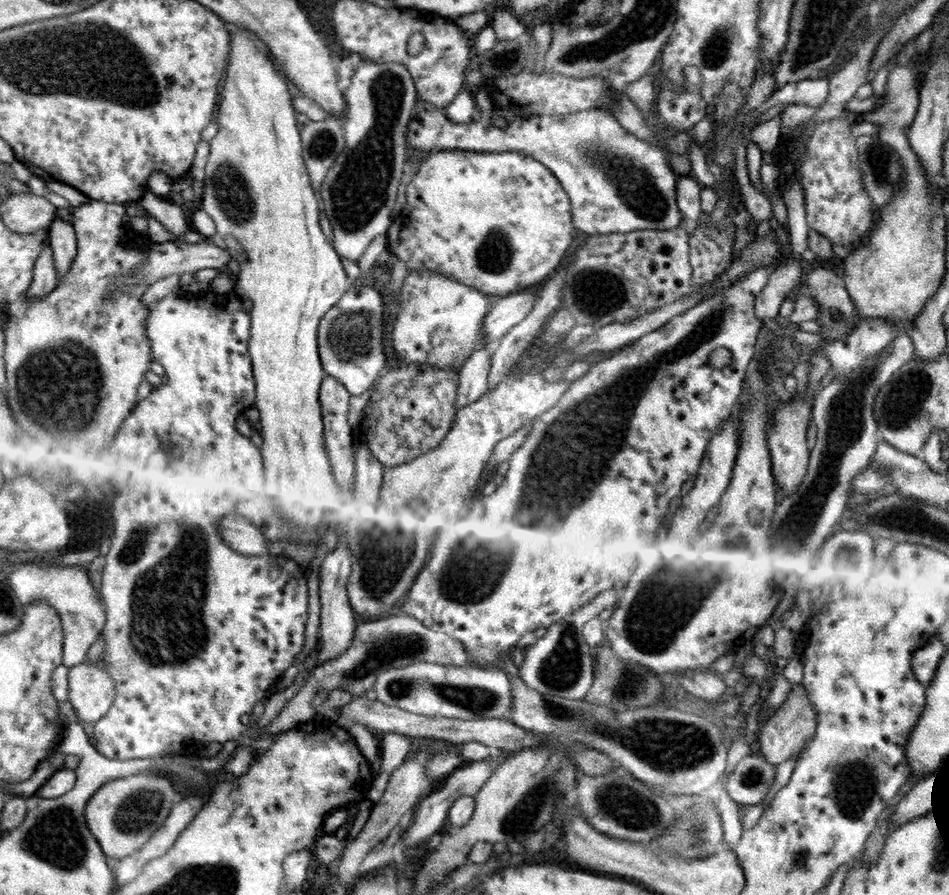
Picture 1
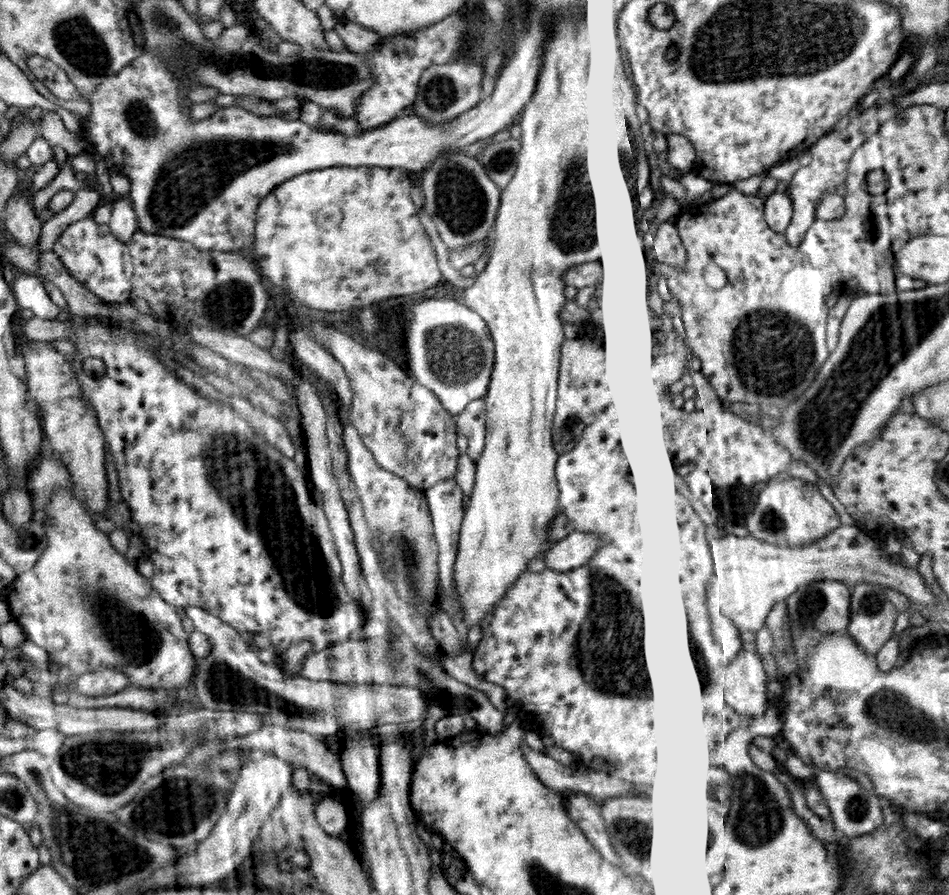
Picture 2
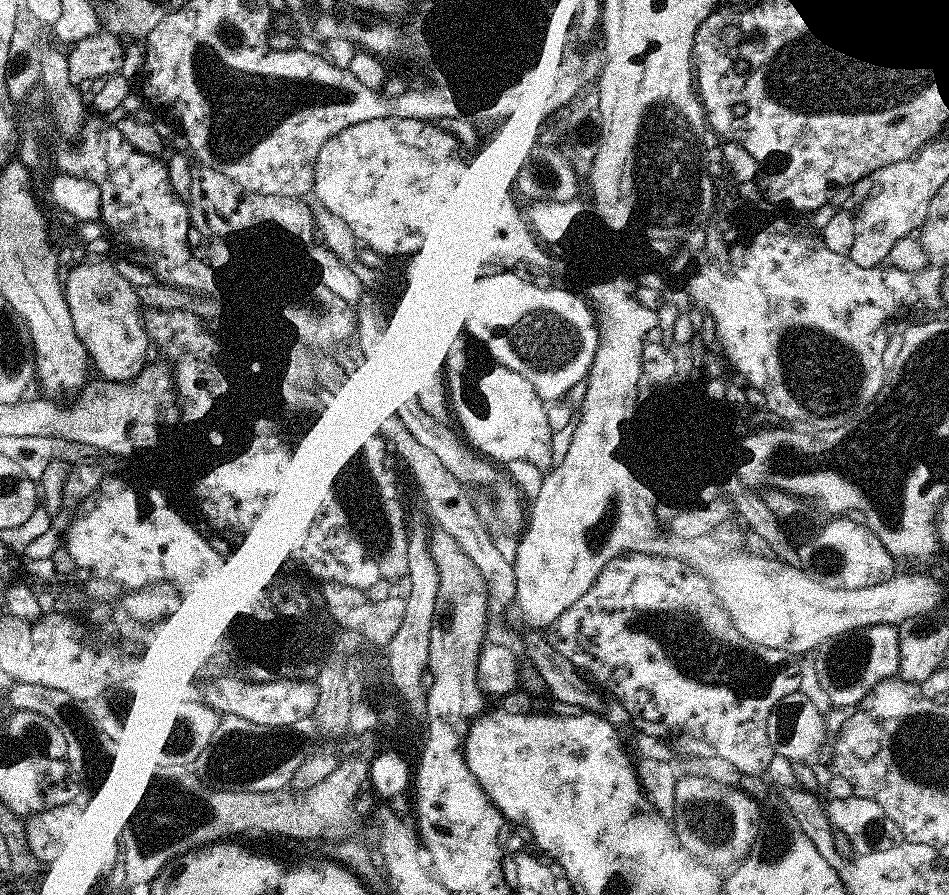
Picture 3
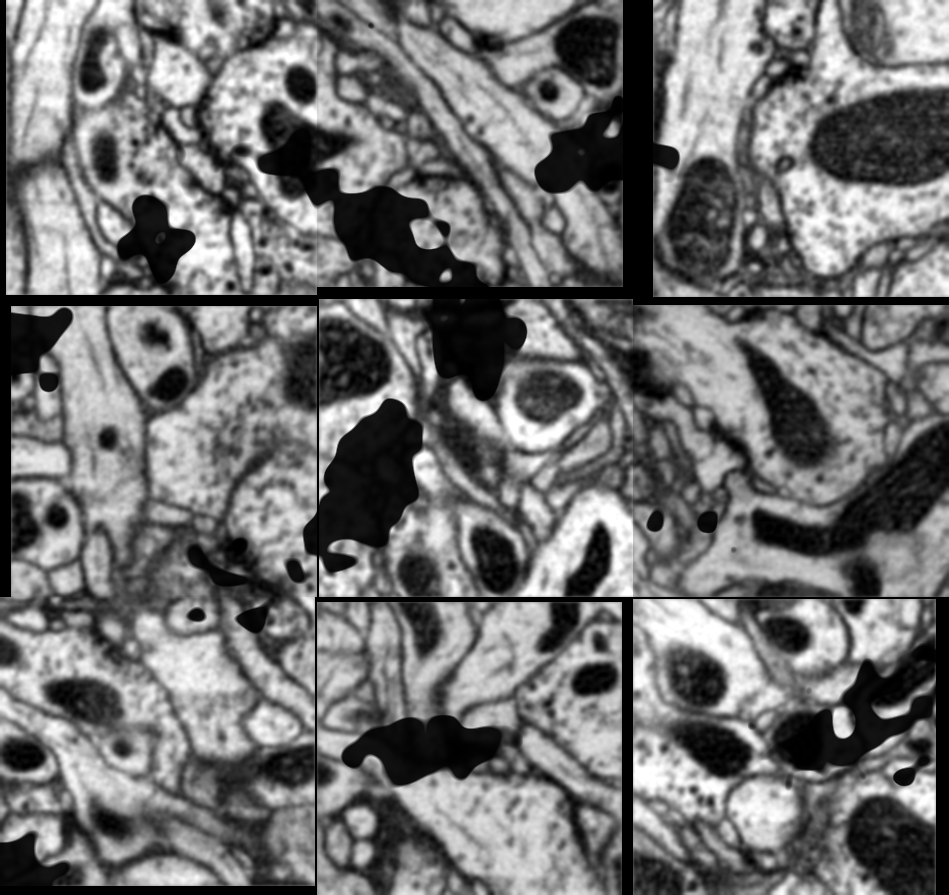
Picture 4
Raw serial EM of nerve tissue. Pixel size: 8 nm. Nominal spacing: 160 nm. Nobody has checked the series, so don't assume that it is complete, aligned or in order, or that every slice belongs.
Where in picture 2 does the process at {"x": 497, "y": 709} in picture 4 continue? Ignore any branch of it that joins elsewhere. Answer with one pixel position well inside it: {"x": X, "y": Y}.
{"x": 232, "y": 679}

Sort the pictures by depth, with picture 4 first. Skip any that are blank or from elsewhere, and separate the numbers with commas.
4, 3, 2, 1

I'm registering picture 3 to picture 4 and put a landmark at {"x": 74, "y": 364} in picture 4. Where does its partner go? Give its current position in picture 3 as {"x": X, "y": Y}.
{"x": 31, "y": 329}

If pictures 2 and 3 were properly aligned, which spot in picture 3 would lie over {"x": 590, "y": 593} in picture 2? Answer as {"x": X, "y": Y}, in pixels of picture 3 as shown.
{"x": 668, "y": 573}

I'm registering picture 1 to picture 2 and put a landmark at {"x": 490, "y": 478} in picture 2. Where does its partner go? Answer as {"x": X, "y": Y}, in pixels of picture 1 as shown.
{"x": 317, "y": 465}

